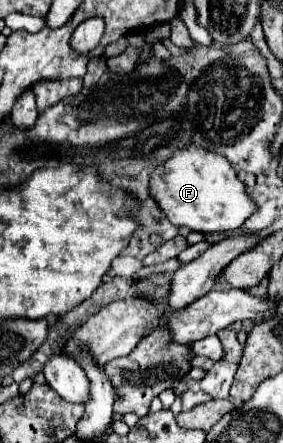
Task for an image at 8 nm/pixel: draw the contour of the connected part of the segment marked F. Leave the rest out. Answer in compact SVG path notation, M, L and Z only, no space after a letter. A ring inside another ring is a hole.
M185 147L183 151L177 151L161 167L161 171L157 169L151 177L151 195L161 203L161 209L173 225L188 227L199 233L235 231L257 211L245 183L239 181L229 161L199 147Z

